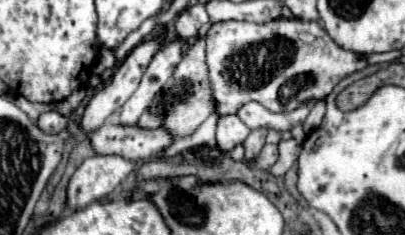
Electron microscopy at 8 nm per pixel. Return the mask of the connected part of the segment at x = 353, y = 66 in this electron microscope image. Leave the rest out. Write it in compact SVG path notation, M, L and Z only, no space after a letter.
M277 19L267 25L257 25L249 21L219 21L209 27L205 33L207 43L207 65L209 65L209 81L213 87L215 103L221 115L237 113L237 109L249 101L257 101L273 113L285 113L297 109L305 101L325 99L333 87L347 75L361 71L367 67L365 57L345 51L339 45L309 45L301 41L301 33L305 33L305 25L297 19Z

